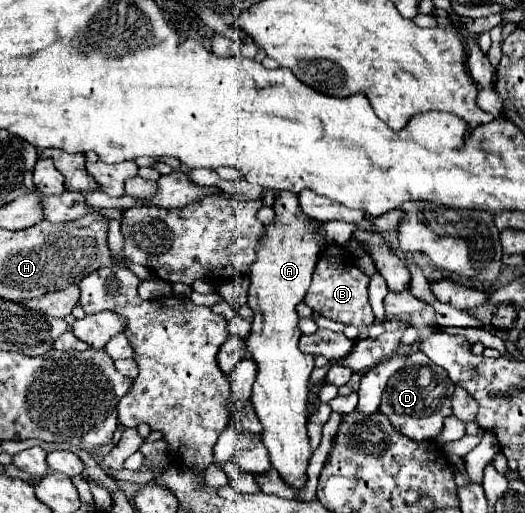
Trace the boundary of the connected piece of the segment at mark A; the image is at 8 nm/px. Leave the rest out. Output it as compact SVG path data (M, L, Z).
M282 191L282 195L276 195L276 221L266 227L266 239L258 247L256 263L250 267L250 295L248 295L248 305L254 311L252 319L252 331L246 341L248 353L258 365L258 375L252 387L252 405L258 413L258 419L264 427L262 433L262 443L266 445L270 453L272 467L280 473L280 477L286 481L286 485L300 489L306 483L306 467L308 459L312 455L312 449L308 445L308 433L306 433L306 399L308 399L308 379L314 369L314 357L306 355L298 349L298 339L300 339L300 329L298 329L298 313L296 305L304 299L306 289L310 287L314 265L320 257L322 251L322 239L318 239L316 229L318 223L306 223L306 215L298 207L298 195L290 195L288 191Z

